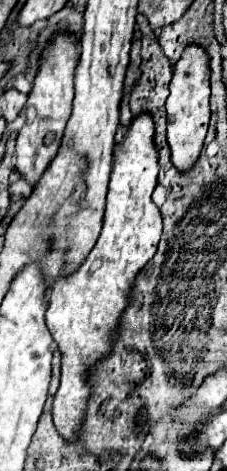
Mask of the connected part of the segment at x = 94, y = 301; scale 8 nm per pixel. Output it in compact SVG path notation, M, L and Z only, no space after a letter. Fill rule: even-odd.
M138 114L132 118L132 122L126 128L126 134L120 142L114 146L114 164L110 174L110 186L108 186L108 198L106 198L106 212L104 212L104 224L102 232L98 236L98 242L86 256L86 260L68 276L60 276L58 284L50 290L50 302L46 310L46 326L52 332L56 344L62 352L62 380L60 388L54 398L54 424L58 426L58 432L62 432L64 438L74 440L74 434L78 432L78 424L82 424L82 414L86 410L86 400L90 396L90 390L86 386L86 374L94 360L100 360L110 352L110 344L114 338L114 332L118 330L118 316L128 304L128 292L130 284L134 282L134 276L138 270L146 266L146 262L154 256L160 234L162 234L162 218L160 208L152 202L152 192L158 182L158 148L154 144L154 118L150 114Z

